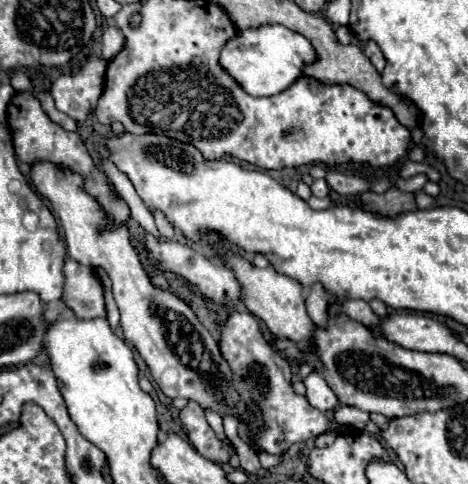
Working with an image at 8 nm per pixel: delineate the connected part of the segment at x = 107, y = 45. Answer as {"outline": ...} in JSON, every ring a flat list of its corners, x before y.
{"outline":[[108,27,102,35,102,57,112,59,124,47,124,35,116,27]]}

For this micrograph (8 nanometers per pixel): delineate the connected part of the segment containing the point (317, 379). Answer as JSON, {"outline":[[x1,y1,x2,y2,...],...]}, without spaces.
{"outline":[[310,373,306,379,304,379,304,385,306,385,306,399,310,401,312,407,320,409,322,413,326,411,334,411,340,401,338,397,334,395,334,391,328,387,328,383,324,381,324,377,320,373]]}

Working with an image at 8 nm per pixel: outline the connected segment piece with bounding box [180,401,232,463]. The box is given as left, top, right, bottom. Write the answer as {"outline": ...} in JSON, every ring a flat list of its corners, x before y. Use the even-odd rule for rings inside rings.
{"outline":[[190,401,182,411,180,411,180,421,184,423,186,431,188,431,188,439,190,443,196,447,196,451,200,455,204,455,210,461,220,461,220,463,228,463,232,447,230,441,218,441,214,431,210,429,206,417,204,417,204,409,196,403]]}

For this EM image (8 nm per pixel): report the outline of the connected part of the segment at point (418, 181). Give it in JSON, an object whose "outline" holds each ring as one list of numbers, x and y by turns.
{"outline":[[416,175,416,177,410,177,410,179,396,179,396,185,398,185,398,189,402,189,406,193,416,193,424,187,426,181,428,181,426,175]]}

